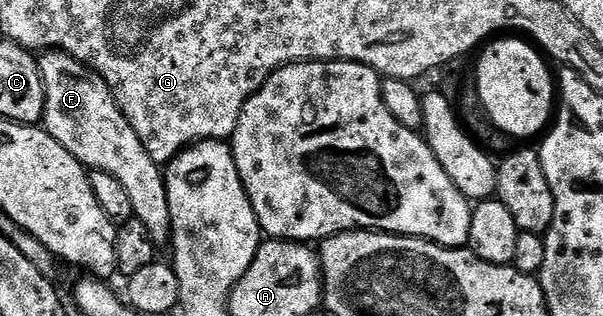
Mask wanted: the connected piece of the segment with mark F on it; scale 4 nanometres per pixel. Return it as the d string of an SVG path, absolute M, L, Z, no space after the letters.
M60 51L42 52L37 66L45 88L43 128L60 145L67 147L67 151L71 151L86 170L98 169L107 175L115 175L131 198L133 215L143 223L143 227L147 227L147 235L151 235L158 247L168 246L173 228L162 166L147 155L147 147L139 143L139 135L135 135L131 123L127 123L103 78Z

